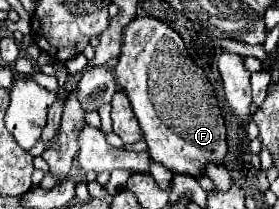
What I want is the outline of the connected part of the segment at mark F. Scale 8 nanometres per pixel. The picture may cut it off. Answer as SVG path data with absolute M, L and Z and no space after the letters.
M135 17L133 23L127 25L127 31L123 31L123 51L115 67L115 79L133 105L143 137L147 141L151 161L161 163L171 173L181 173L189 177L203 175L207 165L211 163L223 165L227 155L227 135L213 87L204 71L191 61L189 53L185 51L183 39L169 25L153 17Z

